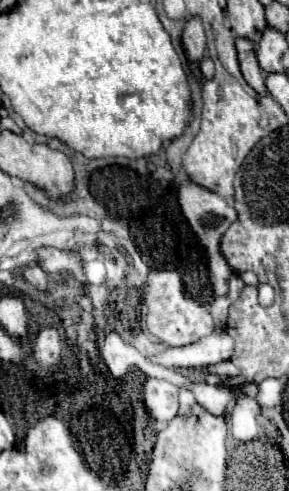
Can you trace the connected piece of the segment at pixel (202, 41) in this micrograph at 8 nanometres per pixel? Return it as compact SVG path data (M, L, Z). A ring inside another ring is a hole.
M194 17L186 23L182 43L184 43L184 49L190 57L190 61L200 65L200 61L206 53L206 35L204 35L204 29L202 29L202 23L200 23L198 17Z

